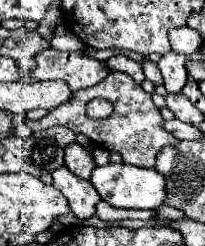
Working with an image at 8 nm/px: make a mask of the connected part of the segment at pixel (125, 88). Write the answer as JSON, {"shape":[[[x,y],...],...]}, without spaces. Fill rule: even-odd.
{"shape":[[[110,71],[108,77],[104,81],[100,81],[100,85],[96,85],[96,87],[76,91],[68,105],[60,105],[60,107],[52,109],[46,117],[32,121],[32,131],[44,131],[58,123],[62,127],[70,127],[76,135],[78,133],[86,135],[90,141],[94,141],[102,149],[120,153],[124,163],[136,165],[136,167],[154,167],[158,151],[166,145],[178,143],[178,139],[170,131],[164,129],[162,113],[152,103],[152,97],[142,89],[140,83],[136,83],[132,77],[128,77],[126,73],[120,73],[120,71]],[[94,97],[104,97],[114,105],[114,111],[108,119],[90,119],[86,115],[86,103]]]}

